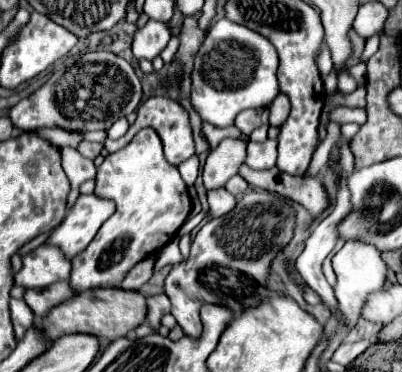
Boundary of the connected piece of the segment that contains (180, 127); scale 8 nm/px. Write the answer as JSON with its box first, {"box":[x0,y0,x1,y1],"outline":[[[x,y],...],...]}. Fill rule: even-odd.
{"box":[104,97,194,167],"outline":[[[150,97],[146,101],[142,101],[142,105],[138,107],[138,117],[136,121],[130,125],[128,133],[118,139],[118,141],[110,141],[108,137],[104,139],[104,149],[108,151],[118,151],[122,149],[140,129],[144,127],[152,127],[156,129],[156,133],[160,135],[162,139],[162,145],[164,145],[164,155],[166,155],[166,161],[172,163],[174,167],[178,167],[182,161],[186,161],[188,157],[194,155],[194,139],[192,139],[192,129],[190,129],[190,121],[188,121],[188,113],[182,109],[180,103],[172,101],[172,99],[166,99],[166,97]]]}

